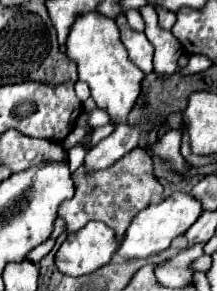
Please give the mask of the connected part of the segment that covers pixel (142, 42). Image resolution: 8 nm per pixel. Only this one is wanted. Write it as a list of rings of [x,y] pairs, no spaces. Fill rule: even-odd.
[[[120,16],[118,18],[118,28],[120,28],[120,40],[128,50],[128,58],[144,72],[150,74],[152,72],[152,56],[154,56],[154,46],[150,44],[150,40],[146,38],[146,34],[142,32],[134,32],[126,18]]]

